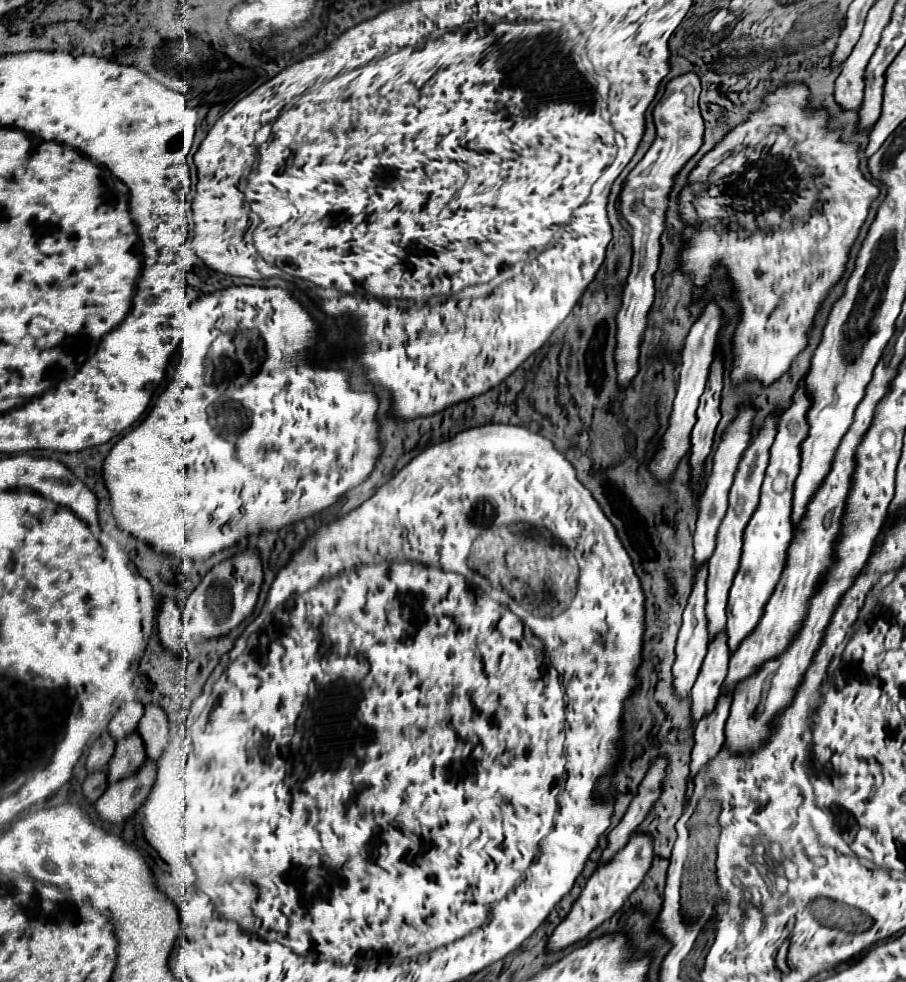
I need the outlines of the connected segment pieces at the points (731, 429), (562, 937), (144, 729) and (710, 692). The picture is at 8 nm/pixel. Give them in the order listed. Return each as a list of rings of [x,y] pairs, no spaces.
[[[744,407],[740,411],[740,415],[724,431],[722,441],[720,441],[716,453],[714,453],[714,469],[712,469],[712,475],[708,477],[706,491],[704,491],[704,495],[702,495],[700,503],[698,503],[698,523],[696,523],[696,533],[694,533],[694,573],[696,573],[698,565],[708,563],[708,559],[712,557],[712,553],[716,549],[716,533],[718,533],[722,517],[726,515],[726,509],[728,509],[728,491],[732,487],[734,473],[738,469],[740,457],[742,457],[744,449],[750,443],[752,419],[754,419],[754,409],[752,407]]]
[[[634,833],[626,847],[618,851],[618,855],[600,869],[594,871],[594,875],[588,879],[586,887],[582,889],[580,897],[574,901],[570,913],[560,921],[560,925],[552,931],[552,935],[546,939],[546,953],[558,953],[582,939],[586,939],[596,927],[600,927],[604,921],[608,921],[630,897],[630,893],[642,883],[644,875],[650,869],[652,861],[652,839],[642,833]]]
[[[148,705],[144,711],[144,717],[138,725],[138,735],[142,737],[142,743],[146,745],[146,757],[148,761],[158,763],[166,743],[168,743],[168,719],[166,713],[156,707]]]
[[[722,633],[716,641],[708,645],[702,671],[690,695],[694,725],[698,723],[698,717],[706,717],[706,713],[714,709],[714,701],[718,701],[720,685],[726,677],[726,669],[728,669],[728,645],[726,645],[726,633]]]

